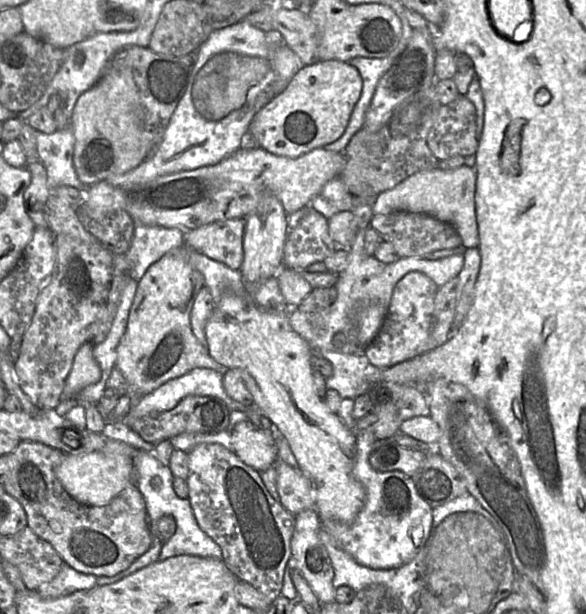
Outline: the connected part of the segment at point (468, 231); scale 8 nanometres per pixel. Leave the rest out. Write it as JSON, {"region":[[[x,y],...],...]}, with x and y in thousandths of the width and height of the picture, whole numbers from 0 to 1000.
{"region":[[[795,267],[773,277],[742,274],[712,280],[672,306],[647,316],[638,329],[637,345],[638,350],[664,349],[674,344],[735,350],[773,366],[788,389],[788,401],[816,404],[817,378],[811,331],[812,295],[812,275]]]}

